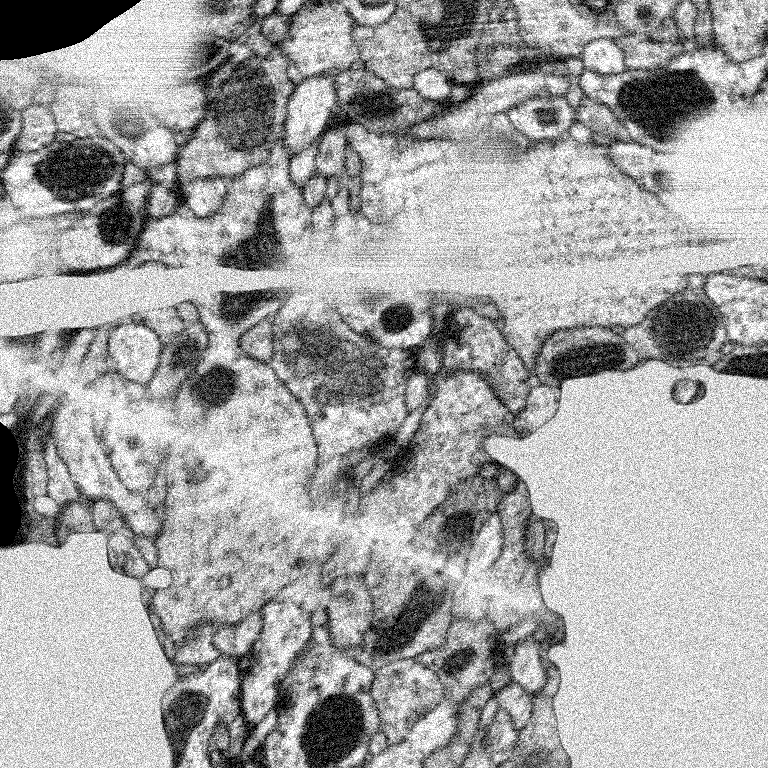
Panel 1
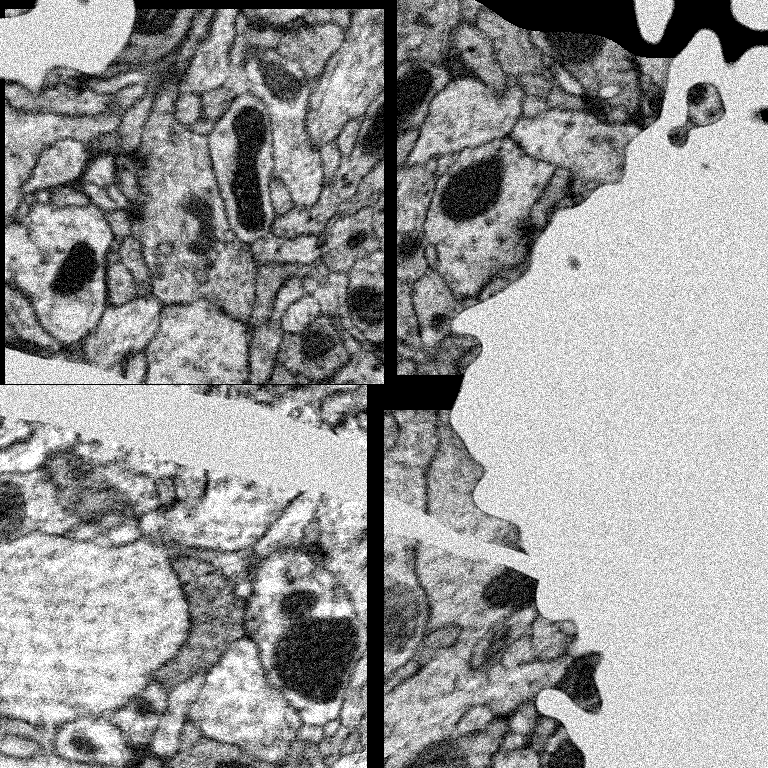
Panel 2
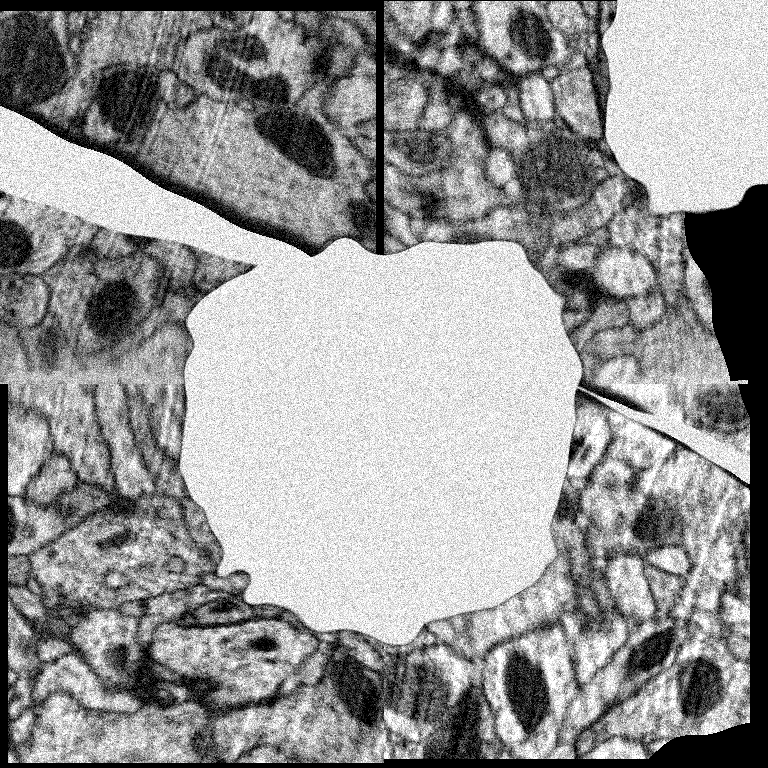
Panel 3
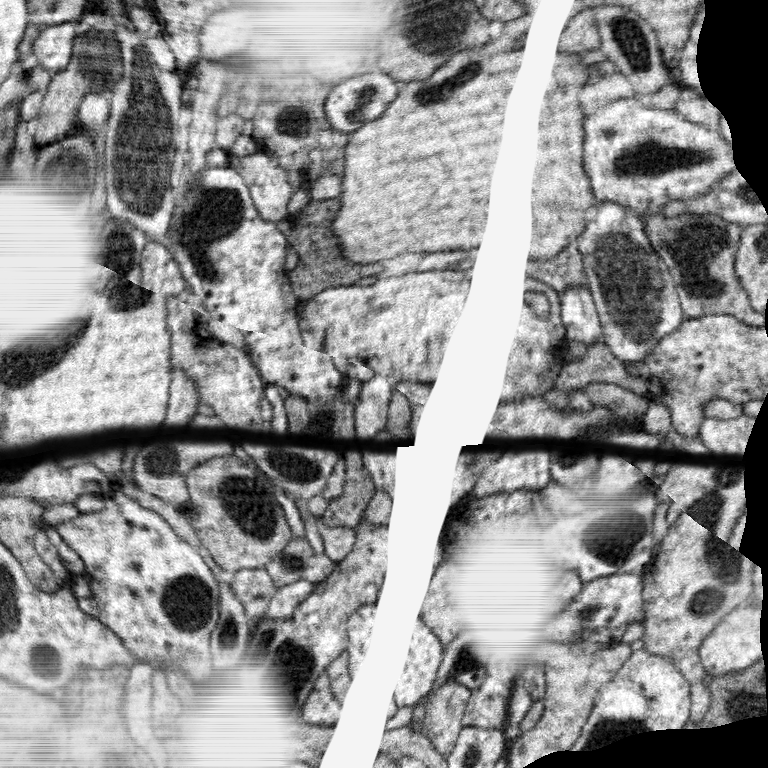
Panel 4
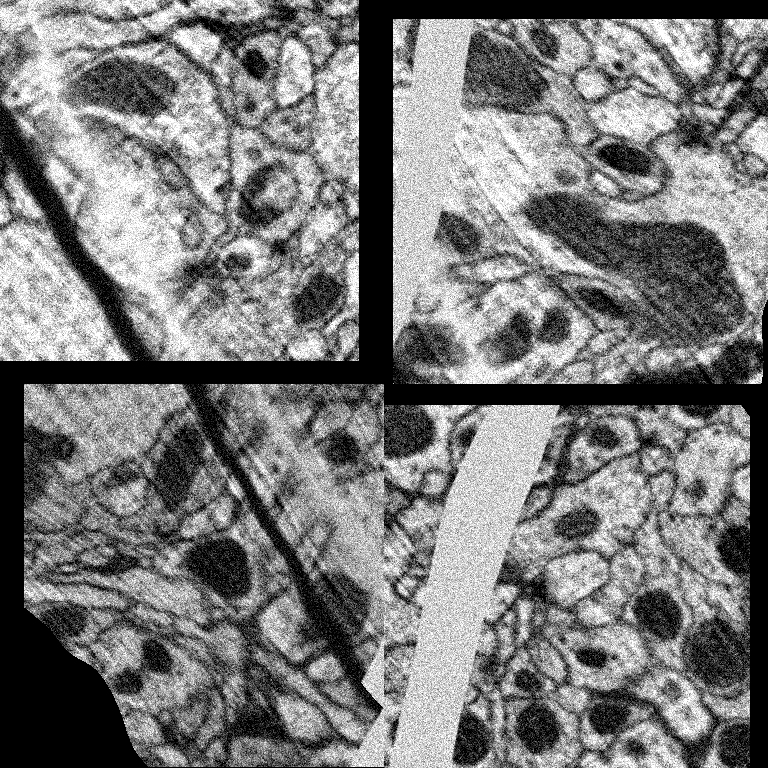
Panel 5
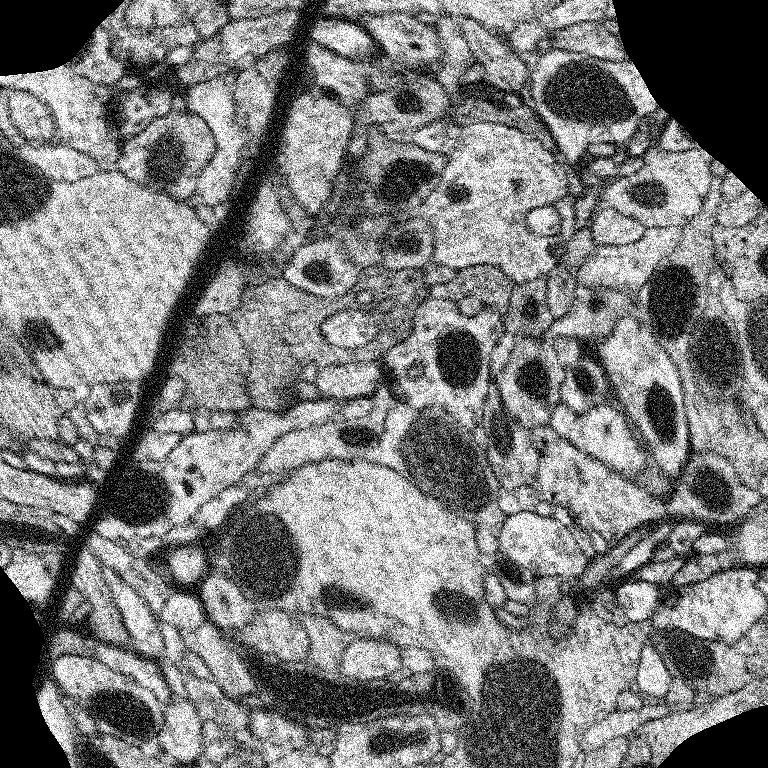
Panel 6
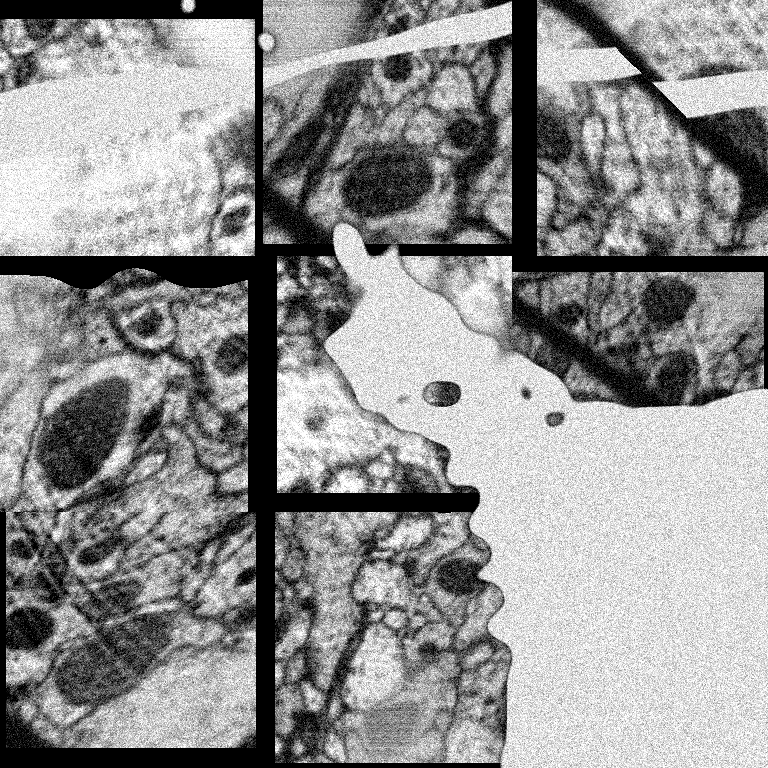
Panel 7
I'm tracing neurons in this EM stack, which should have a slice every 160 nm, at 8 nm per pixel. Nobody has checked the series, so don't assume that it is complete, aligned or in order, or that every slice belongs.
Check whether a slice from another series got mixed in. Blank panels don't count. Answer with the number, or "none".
none

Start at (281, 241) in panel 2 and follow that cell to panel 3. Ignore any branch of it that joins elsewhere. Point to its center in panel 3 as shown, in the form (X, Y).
(133, 477)

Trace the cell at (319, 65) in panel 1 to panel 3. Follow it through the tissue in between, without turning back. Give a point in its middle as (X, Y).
(651, 224)

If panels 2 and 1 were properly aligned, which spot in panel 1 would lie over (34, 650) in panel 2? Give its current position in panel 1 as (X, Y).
(602, 190)

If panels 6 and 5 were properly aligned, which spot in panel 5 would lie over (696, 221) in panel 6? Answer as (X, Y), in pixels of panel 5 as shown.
(646, 534)

